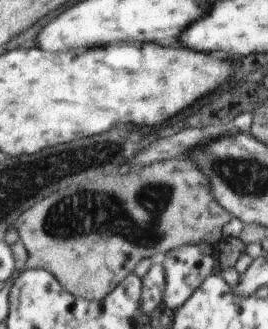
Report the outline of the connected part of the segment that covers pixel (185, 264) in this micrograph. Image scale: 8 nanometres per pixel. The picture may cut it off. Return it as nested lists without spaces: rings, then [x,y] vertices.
[[[199,242],[199,244],[185,244],[185,246],[177,246],[173,250],[169,250],[166,254],[159,254],[160,263],[165,268],[165,294],[163,294],[163,302],[167,308],[175,310],[179,309],[189,298],[191,298],[199,286],[212,275],[215,262],[218,262],[218,255],[209,246],[209,242]]]

